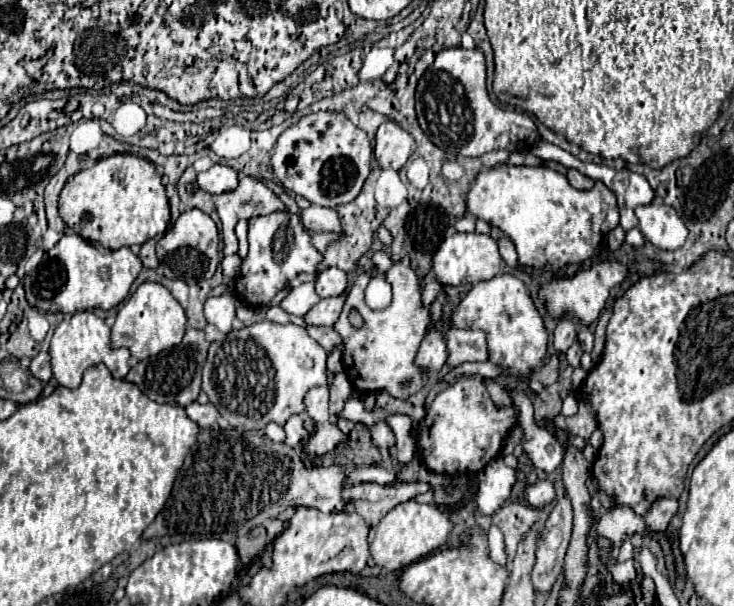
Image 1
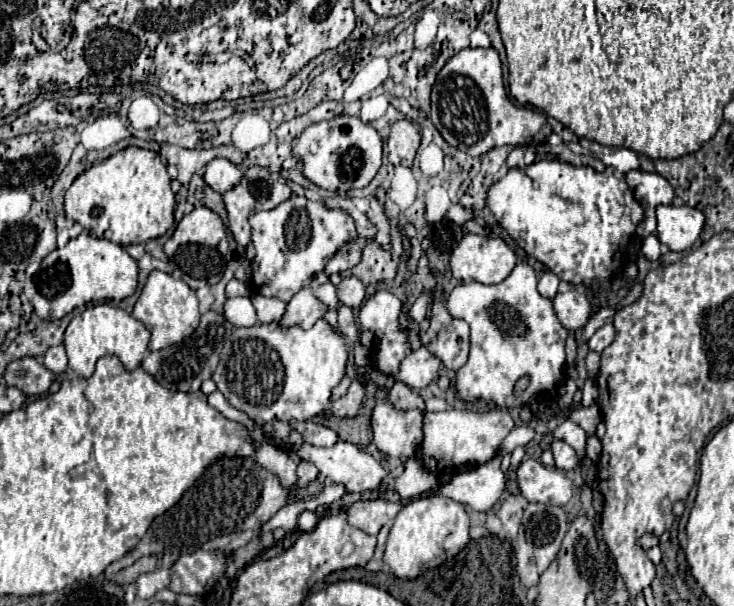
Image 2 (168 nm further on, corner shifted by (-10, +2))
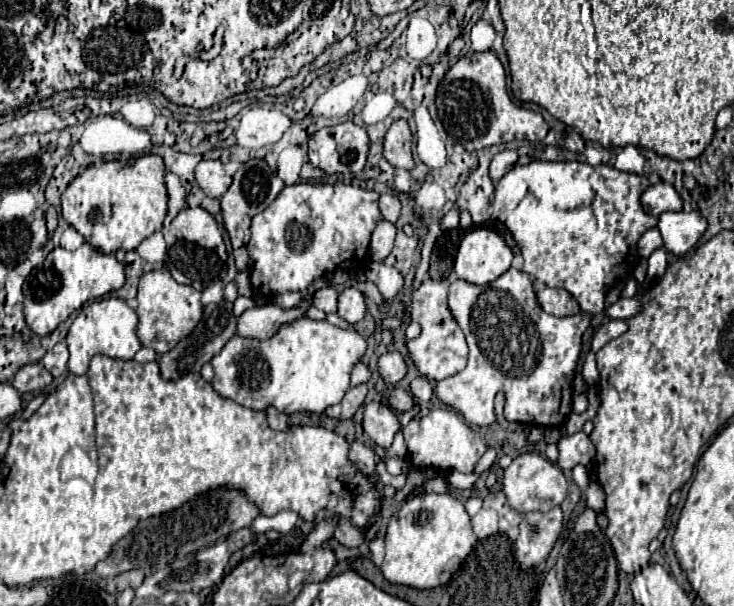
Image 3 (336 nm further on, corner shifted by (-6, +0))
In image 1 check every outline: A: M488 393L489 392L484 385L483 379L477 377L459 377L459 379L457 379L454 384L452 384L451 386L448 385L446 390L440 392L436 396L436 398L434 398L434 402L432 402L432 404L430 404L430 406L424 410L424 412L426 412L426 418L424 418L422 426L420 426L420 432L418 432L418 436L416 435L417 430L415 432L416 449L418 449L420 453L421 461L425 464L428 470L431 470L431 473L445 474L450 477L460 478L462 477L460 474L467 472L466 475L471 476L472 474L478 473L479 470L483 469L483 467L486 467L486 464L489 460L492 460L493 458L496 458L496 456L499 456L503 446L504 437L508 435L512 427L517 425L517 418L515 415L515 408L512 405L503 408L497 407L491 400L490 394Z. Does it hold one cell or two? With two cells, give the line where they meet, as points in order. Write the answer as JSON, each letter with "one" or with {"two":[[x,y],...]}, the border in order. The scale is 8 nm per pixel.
{"A":"one"}

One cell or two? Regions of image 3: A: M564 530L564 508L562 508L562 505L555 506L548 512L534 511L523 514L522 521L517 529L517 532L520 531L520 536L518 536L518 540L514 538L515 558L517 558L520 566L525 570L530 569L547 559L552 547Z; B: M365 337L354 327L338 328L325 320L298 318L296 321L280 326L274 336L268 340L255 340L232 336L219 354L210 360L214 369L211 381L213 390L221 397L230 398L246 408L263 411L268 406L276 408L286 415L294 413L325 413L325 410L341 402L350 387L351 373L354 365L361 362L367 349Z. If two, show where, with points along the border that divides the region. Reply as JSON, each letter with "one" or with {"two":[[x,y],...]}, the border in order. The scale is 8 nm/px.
{"A":"one","B":"one"}

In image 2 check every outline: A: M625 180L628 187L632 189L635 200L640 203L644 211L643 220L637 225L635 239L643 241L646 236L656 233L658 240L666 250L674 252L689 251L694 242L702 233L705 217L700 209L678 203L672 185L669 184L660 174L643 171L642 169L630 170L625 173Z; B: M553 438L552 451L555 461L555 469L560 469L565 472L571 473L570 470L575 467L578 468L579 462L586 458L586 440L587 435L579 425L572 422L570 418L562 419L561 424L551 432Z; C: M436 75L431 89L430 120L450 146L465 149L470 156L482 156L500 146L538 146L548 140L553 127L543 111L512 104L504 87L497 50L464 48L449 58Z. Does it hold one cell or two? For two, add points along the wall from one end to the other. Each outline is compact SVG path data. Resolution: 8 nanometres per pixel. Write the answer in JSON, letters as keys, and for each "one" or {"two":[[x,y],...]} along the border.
{"A":{"two":[[674,202],[660,204],[654,210],[656,218],[655,232]]},"B":{"two":[[555,439],[561,439],[569,444],[579,461]]},"C":"one"}

